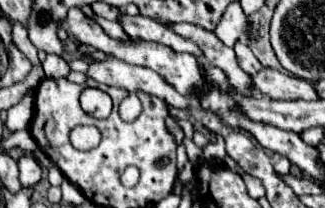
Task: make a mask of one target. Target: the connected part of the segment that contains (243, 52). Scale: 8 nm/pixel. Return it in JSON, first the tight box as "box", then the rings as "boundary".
{"box":[233,41,263,75],"boundary":[[[237,41],[233,49],[235,49],[235,53],[237,53],[239,67],[241,67],[245,73],[253,75],[253,73],[257,73],[257,71],[263,67],[263,65],[257,61],[257,57],[251,53],[251,49],[249,49],[243,41]]]}

